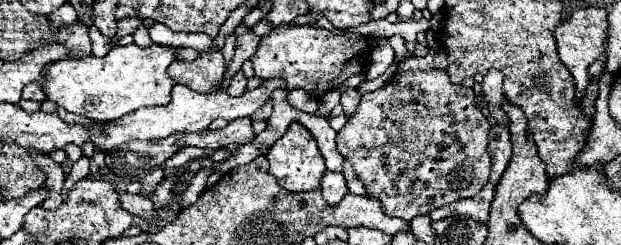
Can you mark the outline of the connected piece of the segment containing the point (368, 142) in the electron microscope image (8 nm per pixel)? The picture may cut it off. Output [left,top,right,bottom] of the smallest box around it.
[336,70,492,222]

